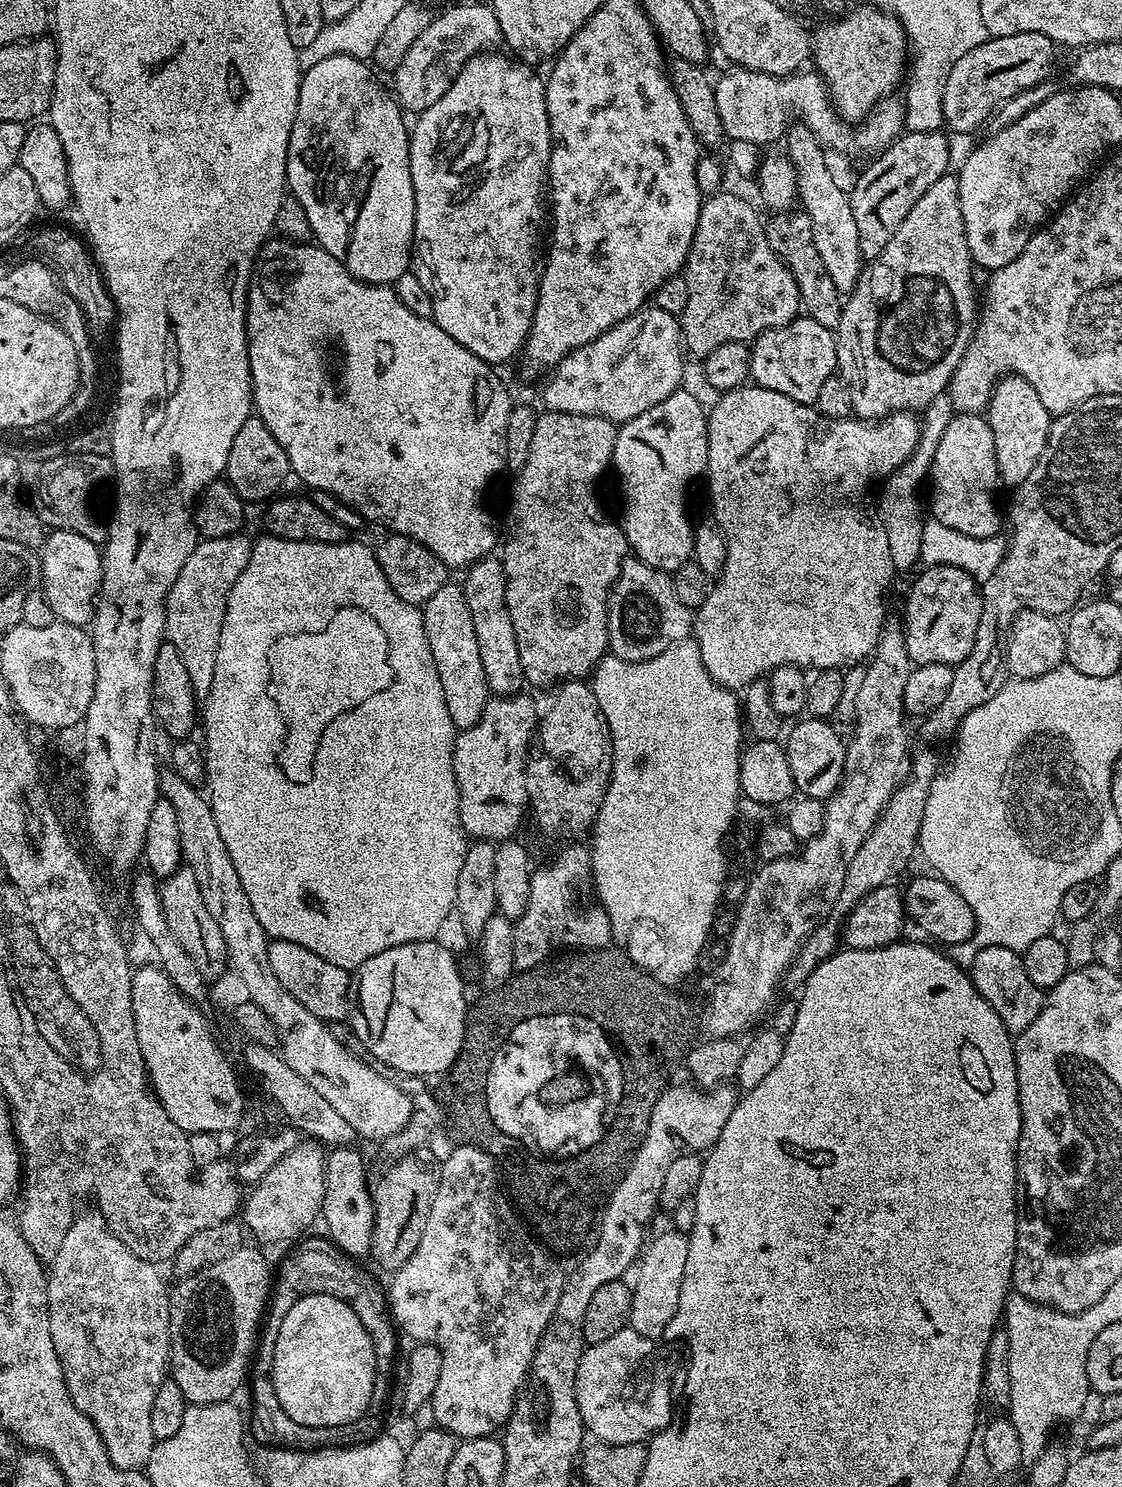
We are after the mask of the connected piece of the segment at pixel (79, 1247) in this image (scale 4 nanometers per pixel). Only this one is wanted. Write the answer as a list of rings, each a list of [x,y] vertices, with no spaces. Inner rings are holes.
[[[98,1210],[84,1212],[73,1219],[62,1238],[62,1246],[58,1246],[58,1254],[47,1265],[48,1278],[48,1313],[50,1314],[50,1334],[54,1338],[54,1350],[58,1350],[58,1362],[64,1371],[66,1386],[70,1390],[70,1398],[86,1418],[98,1430],[100,1443],[103,1444],[106,1454],[110,1454],[110,1462],[114,1466],[125,1470],[140,1470],[145,1467],[152,1453],[152,1448],[157,1444],[154,1430],[150,1430],[150,1409],[154,1407],[154,1397],[164,1385],[170,1372],[170,1288],[164,1285],[160,1272],[155,1263],[150,1260],[138,1258],[111,1230],[104,1215]]]

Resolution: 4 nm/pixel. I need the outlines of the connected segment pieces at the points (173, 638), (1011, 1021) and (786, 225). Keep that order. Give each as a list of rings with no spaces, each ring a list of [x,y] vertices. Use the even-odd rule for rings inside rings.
[[[237,534],[213,540],[201,539],[190,558],[186,558],[186,566],[182,566],[164,604],[167,643],[178,650],[186,666],[186,674],[190,674],[190,686],[194,686],[194,694],[198,698],[207,698],[210,685],[214,682],[214,666],[218,662],[218,642],[222,634],[226,602],[238,574],[242,574],[252,553],[253,541],[246,537]]]
[[[990,946],[976,953],[974,962],[970,969],[972,984],[978,990],[986,1002],[1002,1018],[1006,1030],[1013,1034],[1019,1034],[1038,1018],[1040,1011],[1044,1009],[1046,1003],[1045,989],[1034,986],[1030,978],[1026,975],[1026,966],[1021,953],[1006,949],[1005,946]]]
[[[780,210],[773,216],[776,217],[766,224],[768,241],[798,282],[803,311],[814,322],[822,322],[822,326],[835,330],[840,325],[844,309],[842,294],[834,286],[826,266],[822,266],[822,258],[814,246],[814,234],[810,230],[810,218],[802,210]]]

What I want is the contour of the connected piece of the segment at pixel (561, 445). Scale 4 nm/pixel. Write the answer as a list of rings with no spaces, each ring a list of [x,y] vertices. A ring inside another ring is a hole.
[[[541,411],[534,427],[534,438],[531,439],[530,450],[526,462],[515,473],[516,481],[512,484],[512,497],[508,500],[508,541],[504,544],[504,577],[506,578],[506,610],[510,610],[510,623],[514,625],[514,638],[518,641],[518,659],[522,662],[524,679],[536,688],[548,688],[569,680],[581,680],[591,677],[600,660],[609,655],[608,647],[608,594],[612,584],[618,578],[622,562],[629,555],[628,540],[624,537],[623,527],[616,524],[604,513],[600,500],[596,497],[596,479],[612,462],[616,445],[617,425],[601,416],[586,414],[570,414],[569,412]]]

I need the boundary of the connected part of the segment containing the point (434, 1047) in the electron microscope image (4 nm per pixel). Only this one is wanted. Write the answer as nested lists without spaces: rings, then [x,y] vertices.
[[[433,938],[390,946],[355,973],[350,1025],[367,1055],[381,1060],[376,1061],[381,1065],[389,1064],[393,1073],[432,1078],[447,1073],[460,1057],[470,1008],[468,1012],[460,968],[451,950],[440,942]]]

